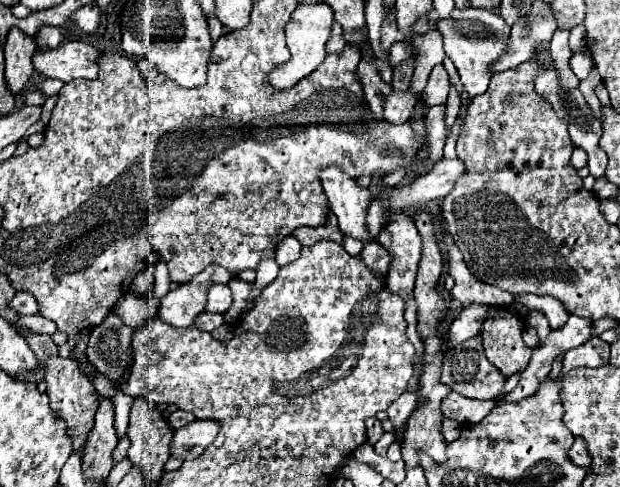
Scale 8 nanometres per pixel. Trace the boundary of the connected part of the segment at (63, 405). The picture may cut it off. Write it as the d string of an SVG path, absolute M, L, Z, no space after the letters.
M22 334L22 336L30 344L34 354L38 356L38 360L42 360L46 364L46 384L48 384L46 394L50 398L50 406L58 414L58 418L62 418L66 422L68 436L74 442L74 452L78 456L82 456L84 446L88 442L88 432L94 428L94 414L98 410L100 394L96 392L92 382L88 378L84 378L84 374L80 374L78 364L74 360L58 356L58 348L50 336L36 336L36 334Z

